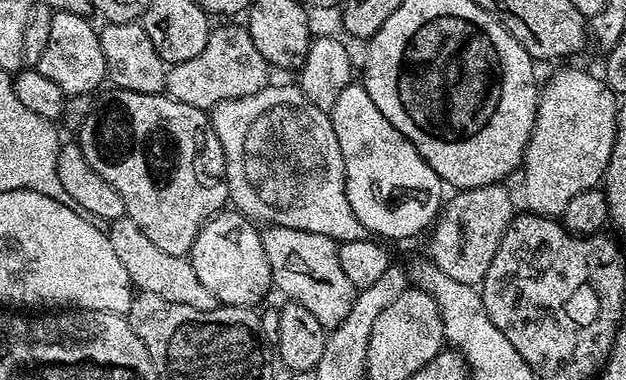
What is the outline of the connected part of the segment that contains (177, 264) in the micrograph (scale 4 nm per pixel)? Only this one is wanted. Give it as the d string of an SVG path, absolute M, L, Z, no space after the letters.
M127 216L116 218L106 230L110 245L118 255L122 268L126 268L126 276L130 276L133 287L137 291L154 292L154 296L162 296L162 300L170 300L174 304L186 304L190 308L212 310L217 306L214 292L208 291L194 276L194 268L187 257L170 256L170 252L162 252L146 237L146 232L134 224Z

